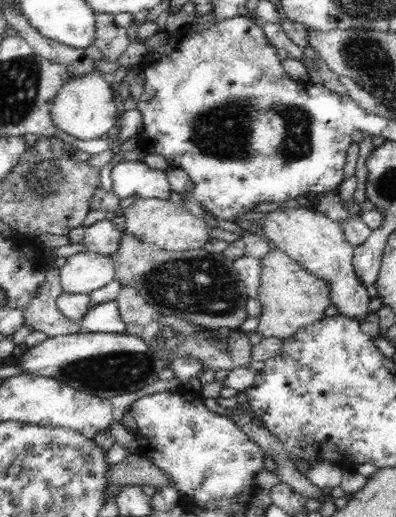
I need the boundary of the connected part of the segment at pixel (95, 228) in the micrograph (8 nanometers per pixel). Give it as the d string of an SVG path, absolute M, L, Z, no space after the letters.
M104 220L85 228L83 243L88 252L110 256L119 248L120 239L122 233L115 229L113 222Z

